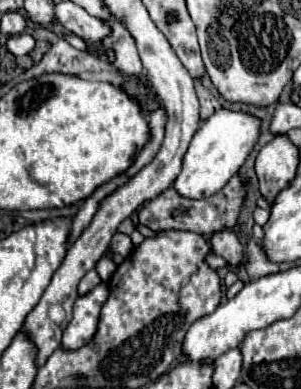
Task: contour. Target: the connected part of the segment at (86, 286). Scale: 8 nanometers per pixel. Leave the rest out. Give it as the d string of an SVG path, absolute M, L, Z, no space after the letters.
M92 269L92 271L88 271L88 273L82 277L82 281L80 281L80 285L78 285L78 295L86 295L86 293L92 291L96 285L100 285L100 277L98 277L98 273Z

